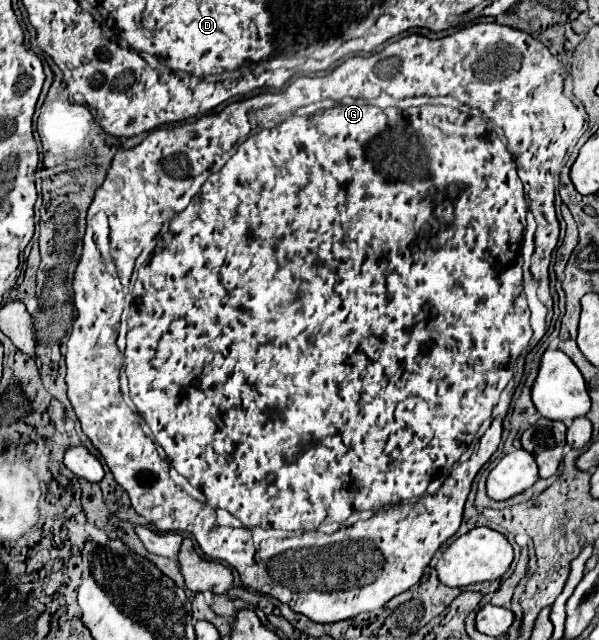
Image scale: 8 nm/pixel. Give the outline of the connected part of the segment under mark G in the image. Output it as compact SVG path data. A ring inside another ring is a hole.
M483 22L483 24L473 24L473 26L469 26L469 28L463 28L463 30L459 30L459 32L455 32L455 34L449 34L449 36L445 36L445 38L439 38L439 40L429 40L429 38L425 38L425 36L417 36L417 34L409 34L409 36L405 36L405 37L398 37L398 38L395 38L395 39L394 39L394 38L393 38L393 39L391 39L391 40L388 40L388 41L386 41L386 42L384 42L384 43L383 43L383 44L382 44L382 45L381 45L381 46L377 46L377 48L375 48L375 50L373 50L373 52L355 52L355 50L359 50L359 48L363 48L363 46L365 46L365 40L367 40L367 36L369 36L369 34L365 34L365 36L361 36L361 38L357 38L357 40L349 40L349 42L347 42L347 44L345 44L345 50L337 50L337 52L335 52L335 54L333 54L333 56L331 56L331 66L329 66L329 64L327 64L327 66L315 66L315 68L313 68L313 70L311 70L311 66L309 66L309 62L307 62L307 64L305 64L305 62L299 62L299 58L295 58L295 60L289 60L289 58L287 58L287 60L285 60L285 58L279 58L279 60L275 60L275 62L273 62L273 68L299 68L299 72L297 72L297 74L293 74L293 76L291 76L291 78L289 78L289 80L287 80L287 82L285 82L285 84L283 84L283 86L281 86L281 88L259 88L259 94L257 94L257 95L254 95L254 96L251 96L251 97L248 97L248 96L247 96L247 97L245 97L245 98L243 98L243 99L241 99L241 100L239 100L239 101L237 101L237 102L233 102L233 104L229 104L229 106L227 106L227 108L223 108L223 110L221 110L221 114L207 114L207 116L203 116L203 118L199 118L199 120L195 120L195 122L187 122L187 124L181 124L181 126L175 126L175 128L161 128L161 130L155 130L155 132L151 132L151 134L149 134L149 136L147 136L147 138L145 138L145 140L143 140L143 142L141 142L141 144L139 144L139 146L135 146L135 148L131 148L131 150L129 150L129 152L125 152L125 158L121 158L121 160L119 160L119 154L117 154L117 158L115 158L115 160L113 160L113 166L111 166L111 170L109 170L109 176L107 176L107 180L105 180L105 184L103 184L103 186L101 186L101 188L99 188L99 190L97 190L97 198L95 198L95 200L97 200L97 204L93 204L93 206L95 206L95 208L97 208L97 210L91 210L91 212L89 212L89 216L95 216L95 214L97 214L97 212L101 212L101 210L103 210L103 212L105 212L105 214L107 214L107 216L109 216L109 226L111 226L111 250L113 250L113 260L115 260L115 265L116 265L116 267L117 267L117 271L118 271L118 274L117 274L117 276L116 276L116 277L115 277L115 276L111 276L111 274L109 274L109 272L107 272L107 270L105 270L105 264L103 264L103 260L101 260L101 254L99 254L99 250L97 250L97 244L95 244L95 236L93 236L93 230L91 230L91 226L87 226L87 234L85 234L85 246L83 246L83 256L81 256L81 260L79 260L79 264L77 264L77 270L75 270L75 278L73 278L73 290L75 290L75 296L73 296L73 300L75 300L75 310L77 310L77 318L75 318L75 324L73 324L73 332L71 332L71 338L69 338L69 342L67 342L67 376L65 376L65 382L67 382L67 392L69 392L69 400L71 400L71 404L73 404L73 410L75 410L75 414L77 414L77 418L79 418L79 422L81 422L81 428L83 428L83 432L85 432L85 434L87 434L87 436L89 436L89 440L91 440L91 444L93 444L93 446L95 446L95 448L97 448L97 450L99 450L99 454L101 454L101 456L103 456L103 458L105 458L105 462L107 462L107 466L109 466L109 470L111 470L111 472L113 472L113 478L115 478L115 480L117 480L117 484L119 484L119 486L121 486L121 488L123 488L123 490L125 490L125 492L127 492L127 494L129 494L129 498L131 498L131 504L133 504L133 508L135 508L135 512L137 512L137 514L141 514L141 516L143 516L143 518L145 518L145 520L147 520L147 522L149 522L149 524L155 524L155 526L157 526L157 530L163 530L163 532L189 532L189 534L191 534L191 536L195 536L195 540L197 540L197 544L199 544L199 548L201 548L201 550L203 550L203 552L205 552L205 556L209 556L209 558L213 558L213 560L221 560L221 562L227 562L227 564L231 564L231 566L233 566L233 568L235 568L235 570L237 570L237 572L239 572L239 576L241 576L241 582L243 582L243 584L245 584L245 586L247 586L247 588L255 588L255 590L259 590L259 592L263 592L263 594L271 594L271 596L273 596L273 598L277 598L277 600L279 600L279 602L283 602L283 604L289 604L289 606L291 606L291 610L293 610L293 612L297 612L297 614L303 614L303 616L307 616L307 618L311 618L311 620L313 620L313 622L321 622L321 624L327 624L327 622L339 622L339 620L347 620L347 618L353 618L353 616L357 616L357 614L361 614L361 612L371 612L371 610L377 610L377 608L383 608L383 606L385 606L385 602L389 602L389 600L391 600L391 598L393 598L393 596L397 596L397 594L401 594L401 592L405 592L405 590L409 590L409 588L411 588L411 586L415 586L415 584L417 584L417 582L419 582L419 578L421 578L421 574L423 574L423 568L425 568L425 566L427 566L427 564L429 564L429 560L431 560L431 558L433 558L433 554L435 554L435 552L437 552L437 550L439 550L439 548L441 548L441 544L443 544L443 542L447 542L447 540L449 540L449 538L451 538L451 536L453 536L453 534L455 534L455 532L457 532L457 528L459 528L459 524L461 524L461 516L463 516L463 506L465 506L465 500L467 500L467 494L469 494L469 490L471 490L471 482L473 482L473 478L475 478L475 476L477 476L477 472L479 472L479 470L481 470L481 466L483 466L483 464L485 464L485 462L487 462L487 460L489 460L489 458L491 458L491 454L493 454L493 452L495 452L495 450L497 450L497 446L499 446L499 442L501 442L501 430L503 430L503 428L501 428L501 424L503 424L503 418L505 418L505 414L507 414L507 412L508 412L508 409L509 409L509 407L510 407L510 403L511 403L511 401L512 401L512 398L513 398L513 394L514 394L514 392L515 392L515 389L516 389L516 388L510 388L510 383L509 383L509 384L508 384L508 386L507 386L507 382L509 382L509 380L511 380L511 378L513 378L513 362L515 362L515 360L517 360L517 356L519 356L519 357L520 357L520 356L521 356L521 354L523 354L523 351L522 351L522 353L521 353L521 350L523 350L523 348L527 348L527 344L531 344L531 334L533 334L533 330L531 330L531 326L529 326L529 308L527 308L527 301L528 301L528 306L529 306L529 304L531 304L531 300L537 300L537 302L540 302L540 301L541 301L541 302L542 302L542 303L543 303L543 304L544 304L544 305L545 305L545 306L546 306L546 307L547 307L547 309L548 309L548 310L549 310L549 311L552 311L552 312L551 312L551 314L552 314L552 313L553 313L553 299L552 299L552 295L551 295L551 292L550 292L550 280L549 280L549 264L551 264L551 252L553 252L553 248L555 248L555 246L557 246L557 240L559 240L559 222L557 222L557 218L555 218L555 206L553 206L553 202L555 202L555 188L557 188L557 186L559 186L559 168L561 168L561 166L563 166L563 162L565 162L565 156L567 156L567 150L569 150L569 146L571 146L571 144L575 144L575 142L577 142L577 138L579 138L579 136L581 136L581 130L583 130L583 116L581 116L581 112L579 112L579 110L577 110L577 106L575 106L575 104L573 104L573 102L571 102L571 100L569 100L569 98L567 98L567 96L563 96L563 78L561 78L561 74L559 74L559 62L557 62L557 58L555 58L555 56L553 56L553 54L551 54L551 52L549 52L549 50L547 50L547 48L545 48L545 46L543 46L543 44L541 44L541 42L539 42L539 40L535 40L535 38L533 38L533 36L531 36L531 34L527 34L527 32L521 32L521 30L513 30L513 28L509 28L509 26L501 26L501 24L485 24L485 22ZM239 138L247 138L247 140L245 140L245 142L243 142L243 144L241 144L241 146L239 146L239 148L237 148L237 152L235 152L235 156L231 156L231 158L229 158L229 160L227 160L227 164L223 164L223 168L221 168L221 170L219 170L219 172L213 172L213 174L211 174L211 173L210 173L210 170L211 170L211 166L213 166L213 164L215 164L215 162L217 162L217 160L219 160L219 158L221 158L221 156L223 156L223 154L225 154L225 152L229 152L229 150L233 150L233 146L235 146L235 144L237 144L237 140L239 140ZM169 220L171 220L171 224L169 224L169 232L167 232L167 234L163 234L163 236L161 236L161 238L159 238L159 242L157 242L157 246L156 246L156 245L150 245L150 246L151 246L151 247L147 247L147 248L145 248L145 246L147 246L147 242L151 242L151 240L153 240L153 238L155 238L155 236L157 236L157 234L159 234L159 232L161 232L161 228L163 228L163 224L165 224L165 222L169 222ZM129 302L130 302L130 303L131 303L131 312L129 312L129 318L127 318L127 324L129 324L129 332L127 332L127 350L125 350L125 373L126 373L126 376L127 376L127 379L128 379L128 382L120 382L120 388L119 388L119 372L121 372L121 368L123 368L123 354L121 354L121 352L119 352L119 350L117 350L117 344L115 344L115 340L117 340L117 334L119 334L119 320L121 320L121 314L123 314L123 308L125 308L125 304L129 304ZM493 408L495 408L495 409L496 409L496 410L498 410L498 411L501 411L501 412L499 412L499 414L497 414L497 416L495 416L495 420L493 420L493 424L491 424L491 426L489 426L489 430L487 430L487 432L485 432L485 434L483 434L483 436L481 436L481 438L479 438L479 442L477 442L477 450L475 450L475 452L473 452L473 456L471 456L471 458L469 458L469 460L467 460L467 462L463 462L463 464L461 464L461 466L459 466L459 468L453 468L453 472L451 472L451 474L449 474L449 478L447 478L447 480L445 480L445 482L443 482L443 486L441 486L441 488L439 488L439 492L437 492L437 494L433 494L433 495L429 495L429 494L427 494L427 495L426 495L426 494L425 494L425 493L426 493L426 490L427 490L427 487L428 487L428 486L429 486L429 482L431 482L431 480L433 480L433 478L437 478L437 476L439 476L439 474L441 474L441 472L445 472L445 470L449 470L449 468L451 468L451 466L453 466L453 464L455 464L455 462L457 462L457 460L459 460L459 458L461 458L461 454L463 454L463 452L465 452L465 450L467 450L467 446L469 446L469 444L471 444L471 442L473 442L473 438L475 438L475 434L477 434L477 430L479 430L479 426L481 426L481 424L483 424L483 420L485 420L485 418L489 418L489 416L491 416L491 412L493 412ZM155 445L156 445L156 448L157 448L157 449L159 449L159 448L158 448L158 447L157 447L157 445L159 445L159 446L160 446L160 447L163 447L163 450L165 450L165 454L167 454L167 460L166 460L166 461L167 461L167 462L165 462L165 460L164 460L164 453L162 453L162 454L161 454L161 455L160 455L160 454L159 454L159 452L158 452L158 451L157 451L157 450L155 450ZM253 526L261 526L261 528L264 528L264 529L271 529L271 528L275 528L275 529L277 529L277 530L278 530L278 538L267 538L267 540L261 540L261 542L259 542L259 544L255 544L255 540L253 540L253 532L251 532L251 528L253 528Z

